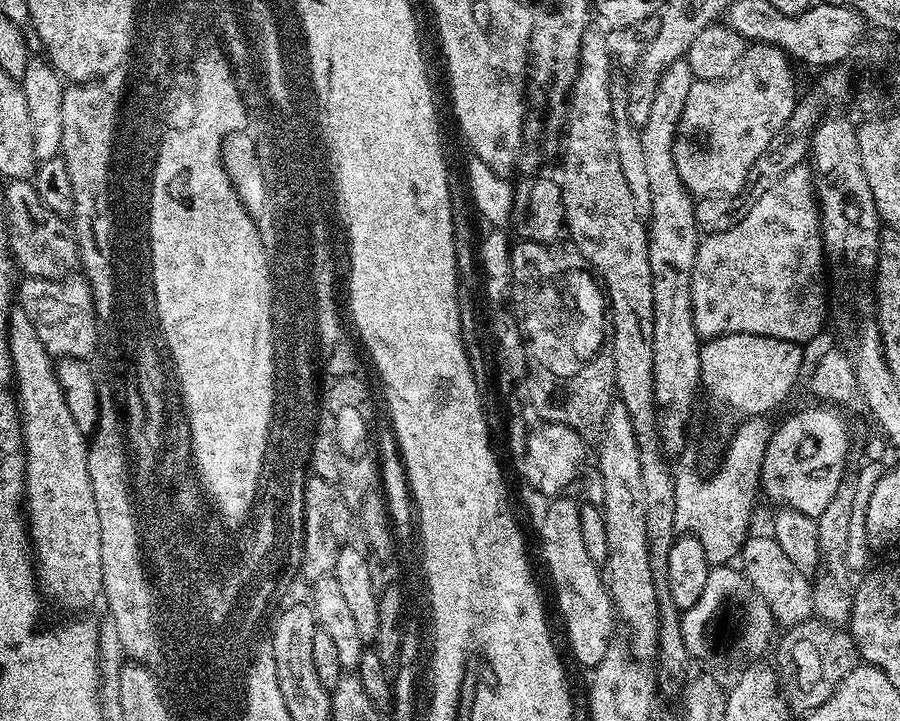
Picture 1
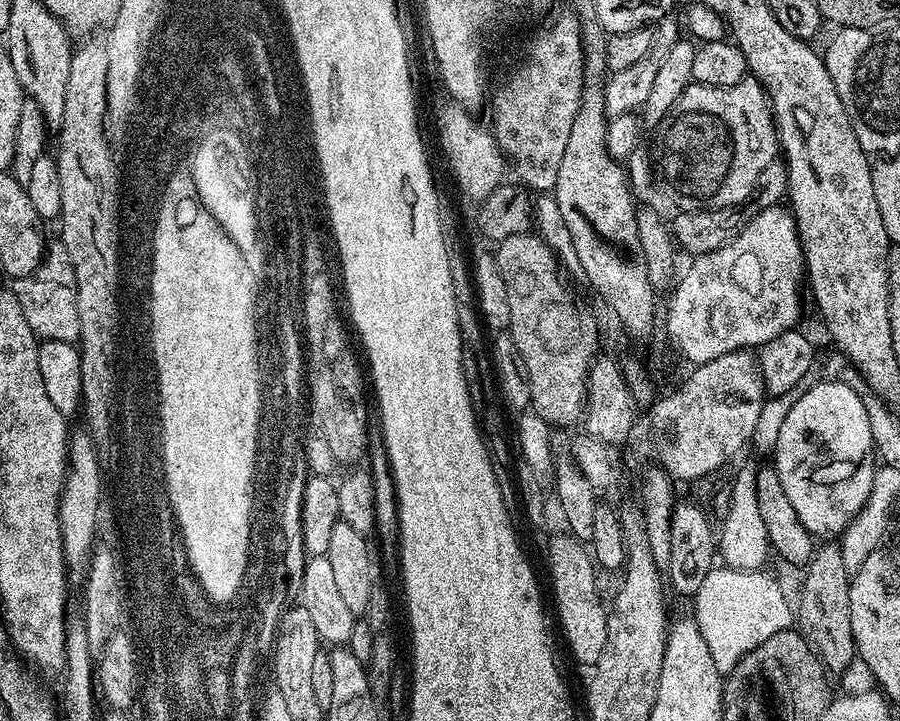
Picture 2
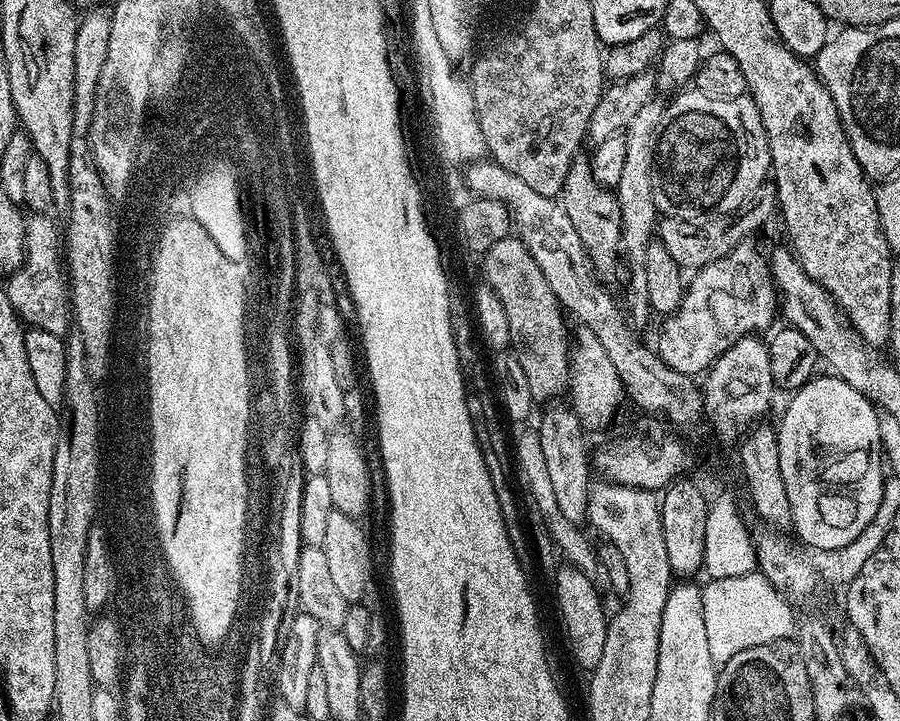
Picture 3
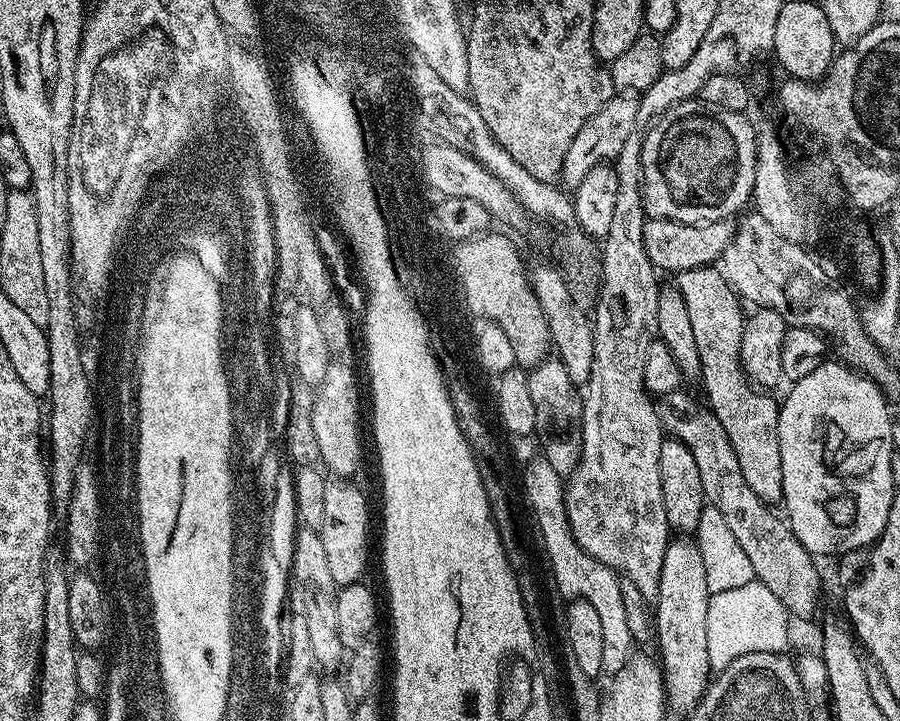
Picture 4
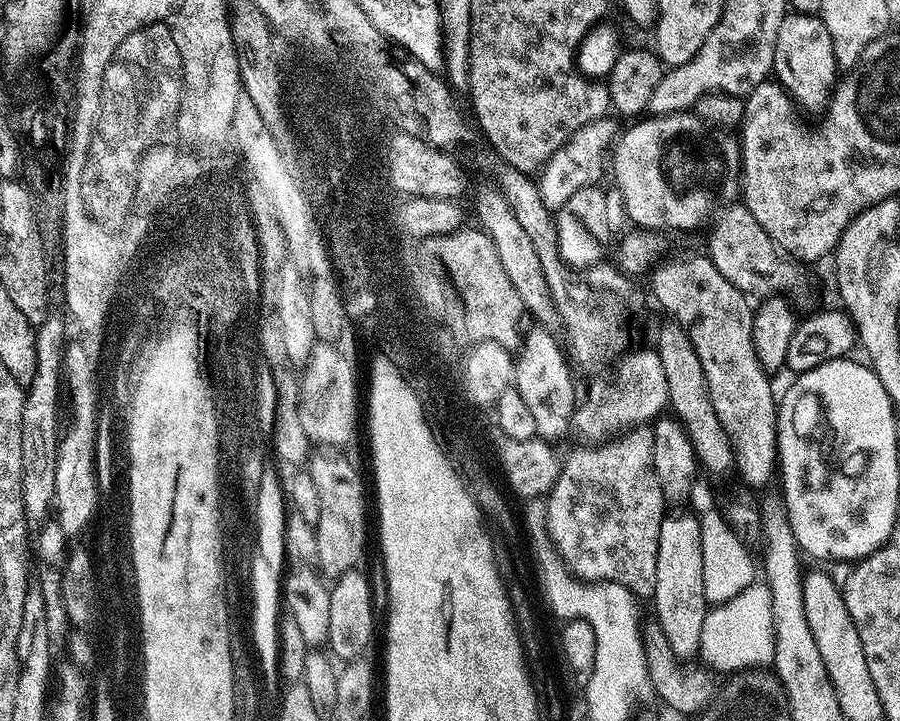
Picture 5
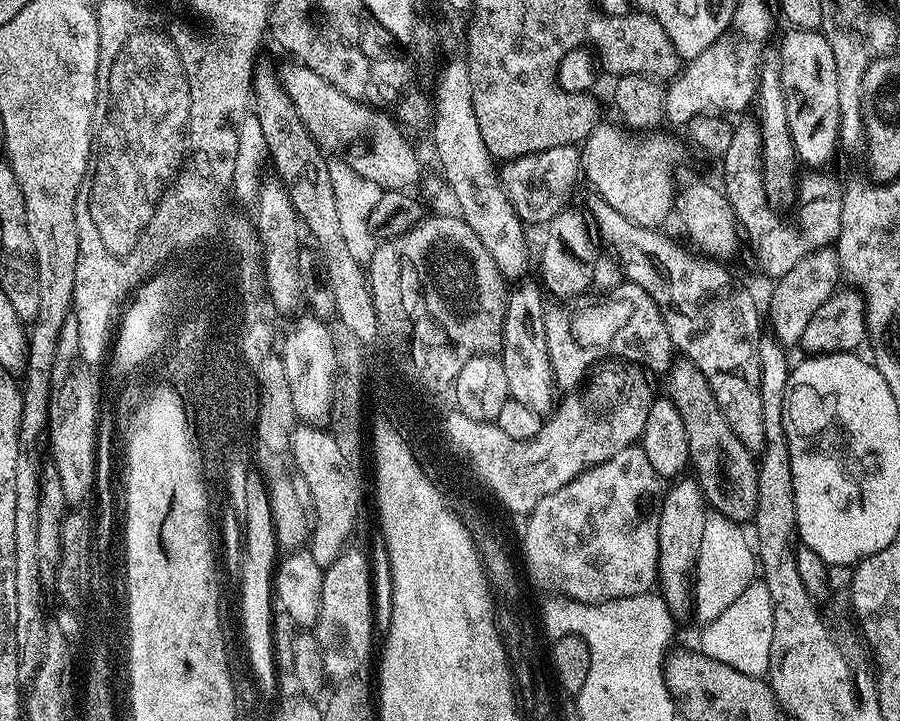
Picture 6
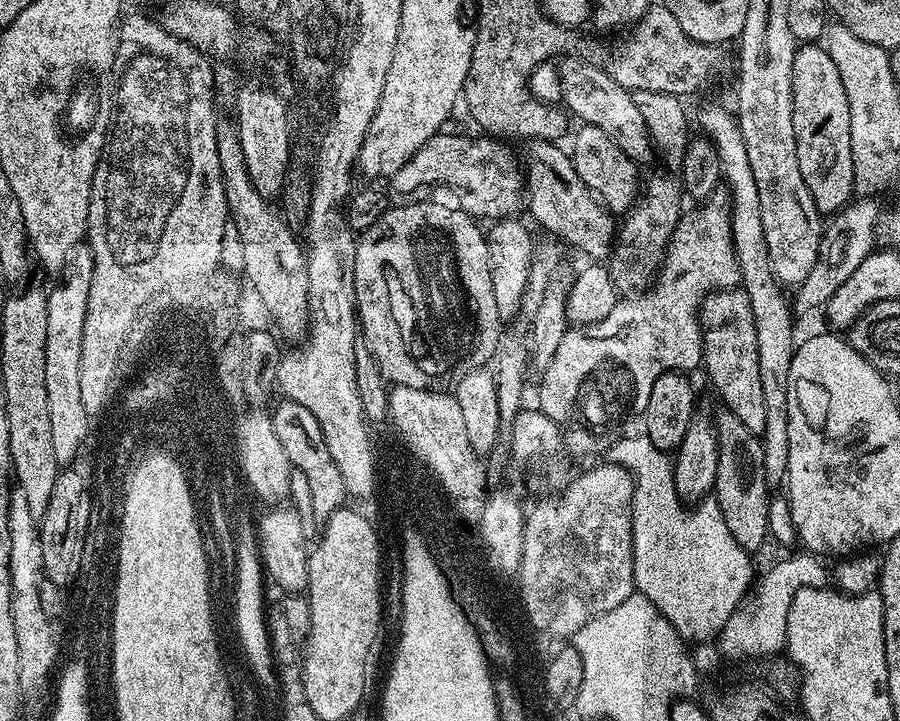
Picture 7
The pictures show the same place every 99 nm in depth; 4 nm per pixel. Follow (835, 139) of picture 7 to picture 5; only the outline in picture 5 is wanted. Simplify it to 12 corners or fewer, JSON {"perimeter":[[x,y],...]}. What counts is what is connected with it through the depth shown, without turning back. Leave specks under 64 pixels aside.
{"perimeter":[[785,15],[772,72],[797,109],[820,112],[838,83],[819,15]]}

